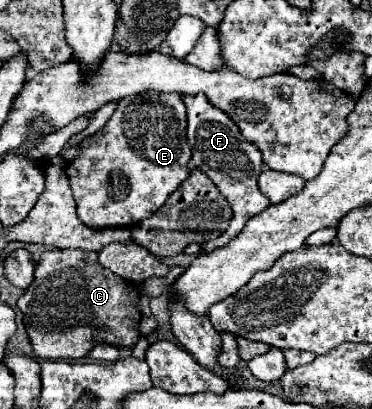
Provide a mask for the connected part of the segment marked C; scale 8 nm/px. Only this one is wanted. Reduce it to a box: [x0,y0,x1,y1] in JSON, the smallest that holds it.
[18,250,141,360]

